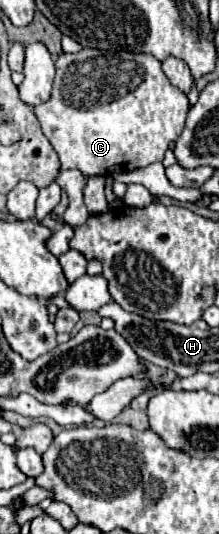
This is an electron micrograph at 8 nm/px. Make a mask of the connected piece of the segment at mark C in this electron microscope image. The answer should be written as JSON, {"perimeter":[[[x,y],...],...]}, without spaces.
{"perimeter":[[[82,48],[76,54],[60,54],[56,58],[56,78],[48,102],[34,108],[42,132],[60,156],[62,168],[76,168],[84,176],[108,176],[112,170],[136,170],[152,162],[162,162],[168,144],[176,140],[184,128],[188,98],[180,90],[172,90],[162,64],[150,54],[108,52]]]}

